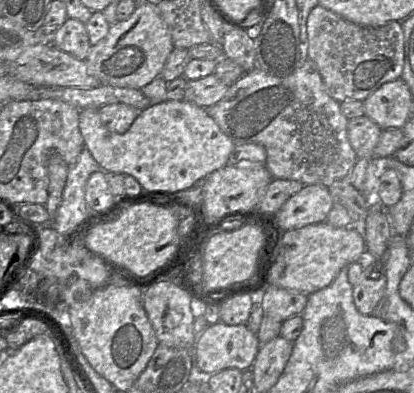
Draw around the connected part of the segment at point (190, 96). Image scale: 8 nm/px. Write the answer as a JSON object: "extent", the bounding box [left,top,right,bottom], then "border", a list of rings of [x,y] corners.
{"extent":[184,74,228,108],"border":[[[214,74],[197,80],[188,80],[185,87],[184,100],[202,108],[208,108],[224,97],[228,87]]]}

